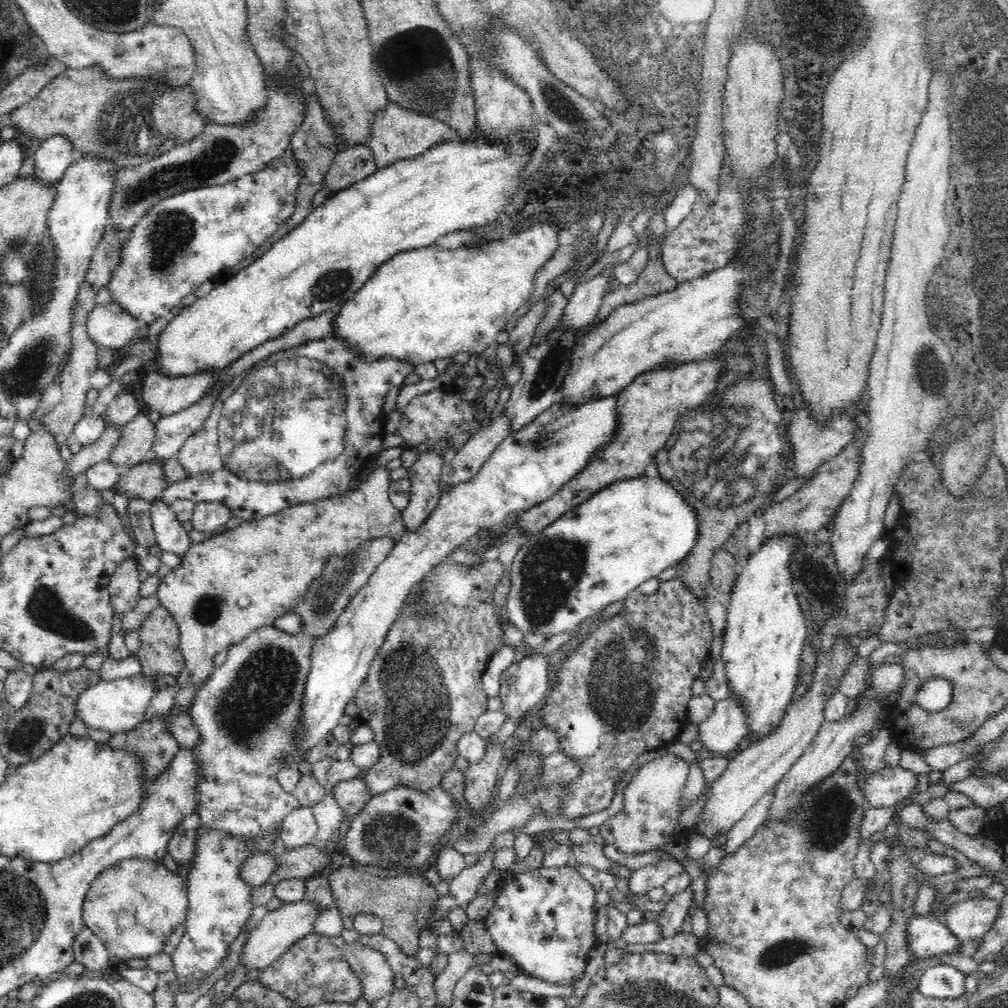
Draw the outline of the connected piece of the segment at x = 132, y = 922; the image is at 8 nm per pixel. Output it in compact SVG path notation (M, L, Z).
M126 858L104 868L90 884L83 905L85 927L94 932L109 954L125 961L163 952L170 934L185 924L188 887L162 860Z

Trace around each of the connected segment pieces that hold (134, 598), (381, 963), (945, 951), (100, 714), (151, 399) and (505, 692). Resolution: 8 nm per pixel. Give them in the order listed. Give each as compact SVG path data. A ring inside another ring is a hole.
M134 557L122 561L109 583L111 605L118 618L134 610L134 606L140 600L140 586L142 586L139 564Z
M357 941L342 948L344 959L363 987L363 997L375 1003L395 990L395 975L382 952L367 948Z
M930 914L908 918L907 938L909 950L918 960L954 955L961 948L961 940Z
M138 674L109 681L101 680L87 688L76 701L76 715L88 728L106 730L110 734L126 732L145 722L152 697L166 685L165 680Z
M154 371L142 381L142 402L162 417L186 410L204 396L213 381L213 374L196 372L192 376L166 376Z
M542 649L535 654L512 663L501 675L499 696L504 704L502 713L507 720L518 723L548 696L551 686L548 680L549 654Z

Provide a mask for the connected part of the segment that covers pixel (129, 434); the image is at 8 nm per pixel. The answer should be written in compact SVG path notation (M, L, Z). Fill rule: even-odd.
M140 412L133 420L122 429L122 436L118 440L118 444L114 445L114 450L110 454L109 462L116 467L129 466L134 467L143 463L146 454L152 450L156 438L155 424L150 421L148 413Z

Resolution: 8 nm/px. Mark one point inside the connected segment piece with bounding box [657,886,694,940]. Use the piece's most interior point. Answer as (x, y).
(670, 922)

